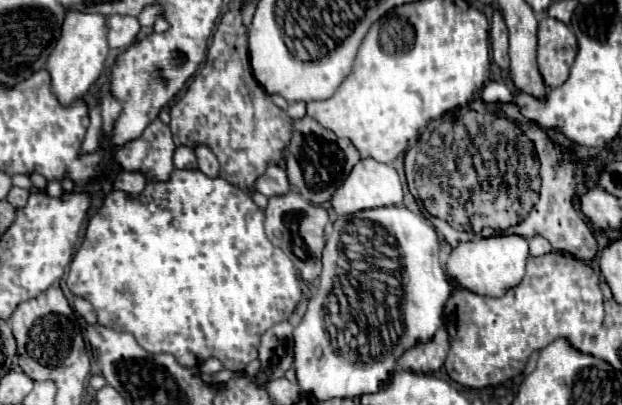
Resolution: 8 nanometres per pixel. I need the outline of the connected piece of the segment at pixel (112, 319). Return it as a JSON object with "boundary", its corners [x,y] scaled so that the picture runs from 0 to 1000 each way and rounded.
{"boundary":[[[280,417],[270,447],[238,447],[238,457],[232,462],[232,472],[222,486],[212,486],[199,472],[180,472],[167,491],[167,506],[161,511],[161,521],[141,546],[135,595],[116,640],[106,704],[119,728],[135,733],[151,753],[161,802],[180,807],[186,817],[212,822],[219,832],[219,842],[225,847],[225,857],[232,857],[238,872],[244,872],[244,877],[273,872],[283,881],[283,891],[293,906],[318,906],[331,886],[347,881],[370,916],[392,911],[399,896],[405,896],[415,881],[415,852],[418,852],[418,832],[424,827],[424,817],[431,817],[431,807],[437,807],[450,793],[460,793],[473,773],[473,763],[486,733],[479,669],[469,654],[469,644],[431,595],[431,585],[424,575],[424,521],[405,496],[405,481],[389,472],[386,462],[370,457],[357,437],[338,442],[318,417],[315,422]]]}

